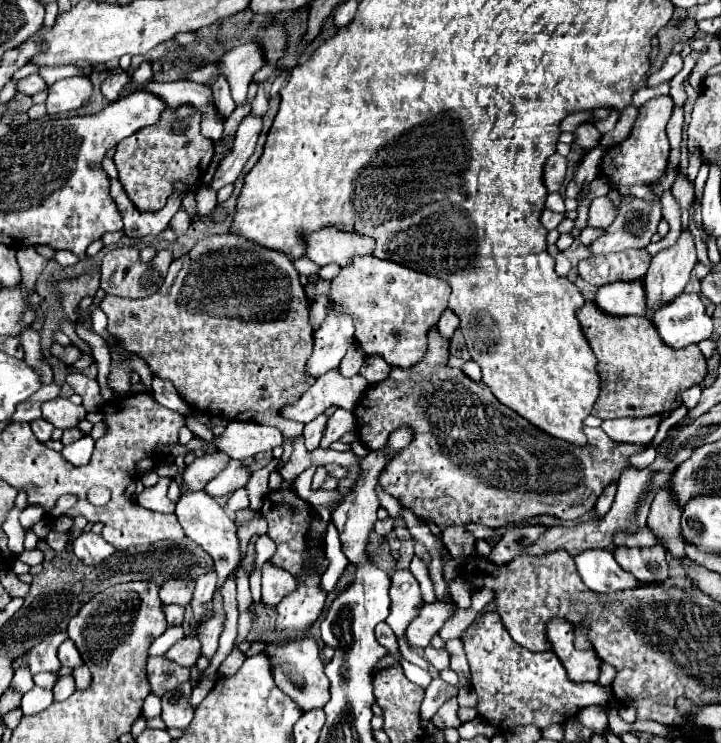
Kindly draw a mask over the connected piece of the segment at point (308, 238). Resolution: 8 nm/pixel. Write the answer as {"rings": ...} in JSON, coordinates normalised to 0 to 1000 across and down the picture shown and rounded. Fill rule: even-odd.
{"rings":[[[449,306],[436,314],[419,314],[416,322],[424,327],[422,346],[427,346],[438,357],[483,357],[485,346],[513,343],[513,338],[519,335],[519,324],[513,319],[480,314],[466,306]]]}

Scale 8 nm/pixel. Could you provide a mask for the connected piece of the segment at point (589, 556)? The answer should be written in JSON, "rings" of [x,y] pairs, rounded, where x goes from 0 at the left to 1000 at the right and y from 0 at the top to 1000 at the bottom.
{"rings":[[[840,739],[821,742],[821,744],[804,744],[796,750],[796,755],[799,755],[802,771],[810,779],[810,785],[827,798],[852,798],[852,795],[877,793],[885,787],[902,787],[902,785],[885,782],[882,777],[860,766],[849,744]]]}

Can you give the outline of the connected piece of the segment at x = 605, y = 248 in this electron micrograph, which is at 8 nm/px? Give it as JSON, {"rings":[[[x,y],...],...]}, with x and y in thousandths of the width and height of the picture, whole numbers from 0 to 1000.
{"rings":[[[926,219],[926,227],[921,230],[921,238],[915,238],[915,244],[907,244],[904,249],[899,249],[907,260],[904,271],[896,268],[857,268],[852,271],[852,279],[857,281],[854,295],[849,297],[849,303],[840,308],[840,314],[835,319],[829,319],[827,324],[821,324],[821,330],[816,332],[818,341],[843,341],[843,338],[865,338],[865,335],[888,335],[902,330],[904,316],[913,311],[913,300],[918,295],[918,273],[915,265],[918,260],[929,257],[935,244],[940,238],[940,225],[935,225],[932,219]]]}

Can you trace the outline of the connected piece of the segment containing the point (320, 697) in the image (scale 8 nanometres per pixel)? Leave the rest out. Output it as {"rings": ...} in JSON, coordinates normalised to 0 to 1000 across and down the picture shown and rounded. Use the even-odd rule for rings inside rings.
{"rings":[[[419,855],[413,860],[388,860],[388,863],[372,863],[363,873],[363,879],[372,882],[377,890],[377,911],[383,922],[399,933],[419,954],[447,954],[458,941],[458,922],[455,911],[449,906],[449,887],[444,884],[441,865],[433,855]]]}

